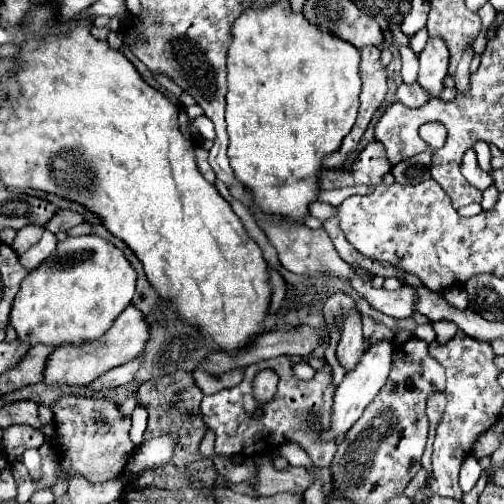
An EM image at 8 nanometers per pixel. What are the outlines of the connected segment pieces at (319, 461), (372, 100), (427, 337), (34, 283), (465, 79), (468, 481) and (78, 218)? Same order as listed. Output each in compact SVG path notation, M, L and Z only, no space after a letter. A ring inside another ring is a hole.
M275 357L267 361L259 361L245 369L245 379L231 389L223 389L213 395L205 395L201 401L205 427L215 433L215 453L221 457L231 455L259 455L269 451L269 443L297 441L309 453L317 467L329 467L335 455L335 447L339 443L319 443L319 431L327 427L331 417L331 399L335 389L331 387L331 367L325 365L311 381L303 381L293 373L293 363L289 357ZM261 369L271 369L279 375L279 387L275 397L263 405L263 417L253 419L253 411L257 409L257 399L253 395L253 379Z
M367 45L361 49L361 93L359 96L360 106L357 121L353 125L353 131L343 139L343 163L349 159L349 155L357 149L361 135L365 133L373 113L377 111L388 91L387 71L381 65L381 51L373 45Z
M425 323L425 325L419 325L419 327L415 327L413 335L415 335L415 337L419 337L419 339L423 339L423 341L427 341L427 343L435 341L435 331L433 331L431 323Z
M83 235L83 237L67 237L65 241L57 243L57 251L49 255L37 269L33 269L21 283L19 293L15 295L13 309L9 315L9 325L15 329L17 339L29 345L83 345L87 341L99 339L117 319L117 315L131 303L135 295L135 281L137 275L131 263L125 259L123 251L115 245L107 243L97 235Z
M469 47L463 53L463 57L459 61L459 67L457 67L457 73L453 77L455 79L455 89L459 93L467 93L467 89L469 89L469 63L471 63L471 59L473 59L473 49Z
M469 455L465 461L463 461L463 467L461 467L461 475L459 475L459 485L461 485L461 491L467 493L475 487L475 483L479 481L479 477L483 475L483 467L479 465L479 461Z
M57 211L47 223L45 229L49 229L51 233L59 233L59 231L67 231L75 225L83 223L83 215L75 213L75 211Z

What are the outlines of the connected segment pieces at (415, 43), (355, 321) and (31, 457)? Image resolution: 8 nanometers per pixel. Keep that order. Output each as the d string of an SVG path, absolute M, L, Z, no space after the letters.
M426 27L419 30L411 39L410 46L415 54L419 54L425 47L427 40L429 39L428 31Z
M349 311L335 355L339 365L347 373L355 369L363 353L365 353L365 347L363 347L363 335L361 335L361 315L357 311Z
M35 449L35 451L27 451L27 455L23 455L23 463L25 463L25 467L27 467L31 479L33 479L33 481L39 481L41 475L43 475L39 451L37 451L37 449Z

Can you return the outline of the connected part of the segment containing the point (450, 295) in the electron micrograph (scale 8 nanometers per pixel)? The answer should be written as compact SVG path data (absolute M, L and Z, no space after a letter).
M453 285L445 289L443 296L447 302L457 309L466 309L469 307L469 299L466 291L458 285Z

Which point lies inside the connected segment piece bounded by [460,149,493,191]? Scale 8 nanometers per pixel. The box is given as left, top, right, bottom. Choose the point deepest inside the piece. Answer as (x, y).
(469, 168)

